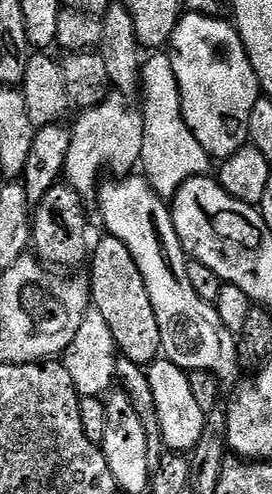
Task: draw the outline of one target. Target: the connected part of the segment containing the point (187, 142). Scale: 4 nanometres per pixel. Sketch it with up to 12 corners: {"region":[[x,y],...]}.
{"region":[[169,53],[143,61],[141,173],[163,200],[212,159],[184,120]]}

